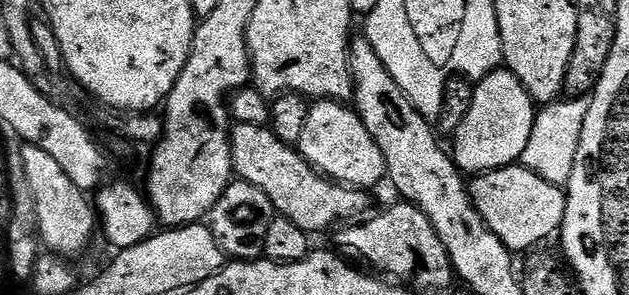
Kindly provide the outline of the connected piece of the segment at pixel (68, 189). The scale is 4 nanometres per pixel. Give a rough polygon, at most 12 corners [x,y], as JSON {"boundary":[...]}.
{"boundary":[[24,146],[42,246],[79,255],[97,235],[92,200]]}

